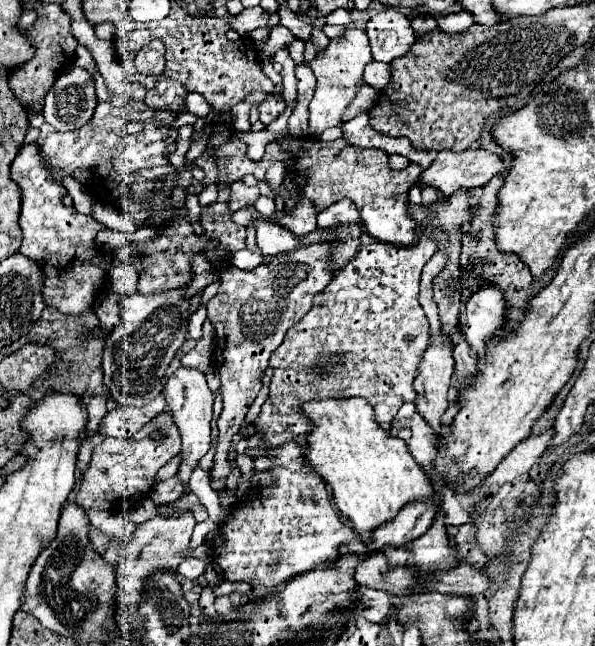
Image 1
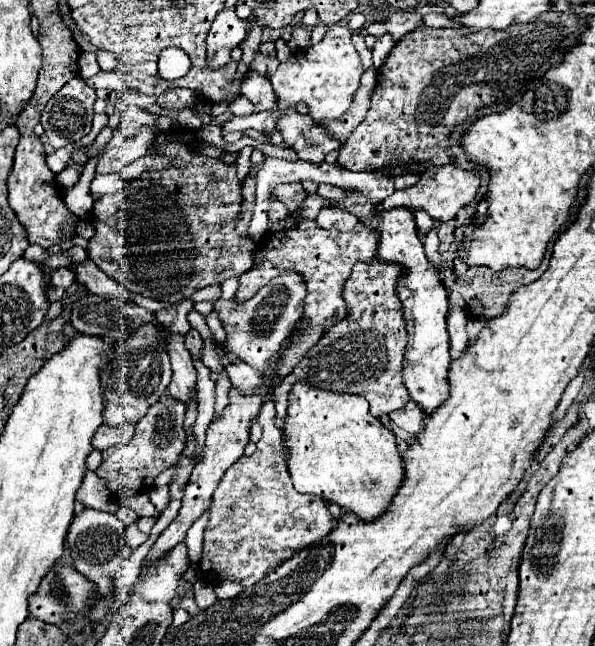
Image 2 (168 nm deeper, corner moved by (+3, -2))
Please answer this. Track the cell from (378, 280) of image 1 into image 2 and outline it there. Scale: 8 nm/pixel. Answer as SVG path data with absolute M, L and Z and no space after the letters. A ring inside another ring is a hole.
M378 258L370 264L356 262L342 290L348 316L330 326L330 330L322 334L322 338L306 352L306 356L286 378L274 378L272 400L276 404L278 428L284 426L288 394L296 382L308 382L314 388L330 392L364 396L370 402L370 414L376 418L400 410L410 402L408 390L402 382L406 326L402 318L402 304L396 296L400 268L402 266L394 262L382 262Z

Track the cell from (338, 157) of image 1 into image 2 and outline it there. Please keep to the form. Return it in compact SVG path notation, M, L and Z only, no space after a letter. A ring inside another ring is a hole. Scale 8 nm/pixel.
M344 190L346 198L342 200L326 200L326 206L338 206L348 210L350 214L358 216L360 222L380 232L376 256L386 262L398 262L404 266L404 276L398 280L398 298L404 308L406 332L408 332L408 346L404 354L404 384L410 392L410 398L426 412L432 414L450 394L448 386L448 366L450 366L450 340L446 330L446 314L448 314L448 292L442 286L438 272L426 260L424 244L418 238L418 228L414 222L414 214L406 208L394 210L376 210L376 204L370 202L358 190Z

